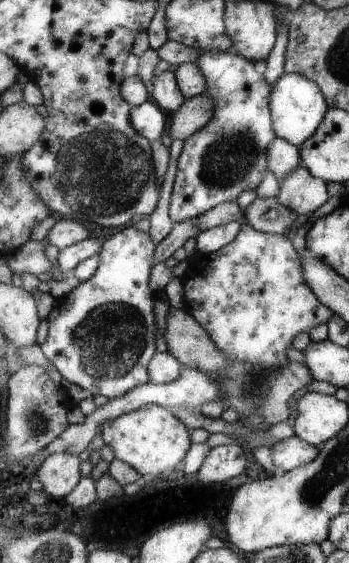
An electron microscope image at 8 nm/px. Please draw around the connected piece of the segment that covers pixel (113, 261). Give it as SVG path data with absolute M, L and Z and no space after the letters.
M127 227L105 241L99 253L99 266L89 280L80 282L70 292L55 298L47 317L48 335L41 345L43 354L55 366L61 376L77 384L92 395L101 394L108 400L125 396L133 389L150 382L150 362L155 358L155 306L157 298L149 290L151 258L155 256L155 240L147 232Z

